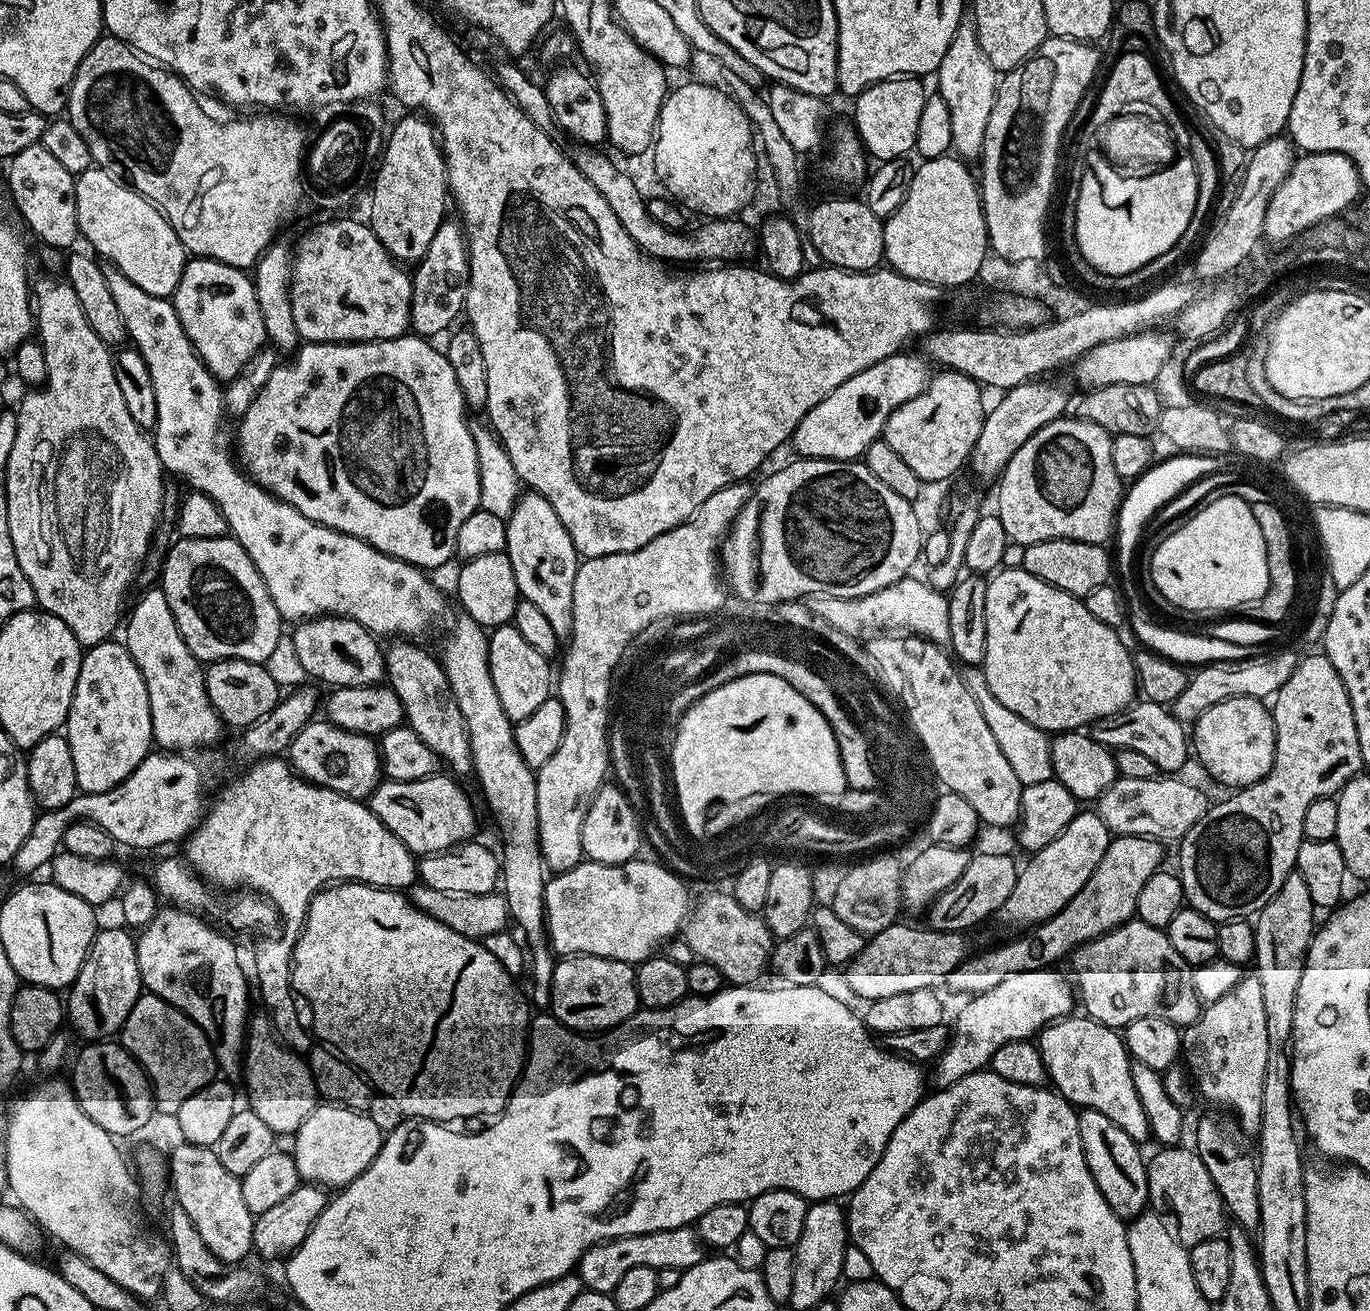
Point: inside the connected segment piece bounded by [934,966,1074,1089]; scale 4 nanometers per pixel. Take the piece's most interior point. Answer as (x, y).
(1024, 1003)

